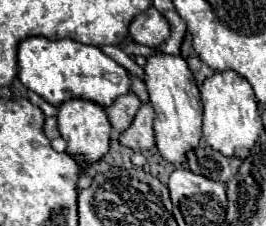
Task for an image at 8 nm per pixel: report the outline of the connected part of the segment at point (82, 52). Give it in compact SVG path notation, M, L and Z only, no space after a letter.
M41 36L27 38L19 44L19 80L25 88L39 94L53 106L79 98L109 108L121 94L131 92L131 74L109 58L99 46L75 42L71 38L47 40Z

